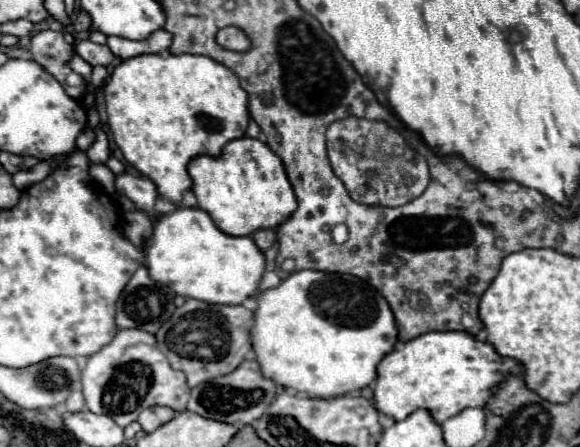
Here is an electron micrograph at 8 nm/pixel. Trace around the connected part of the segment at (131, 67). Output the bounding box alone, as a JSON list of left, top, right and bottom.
[105,54,251,204]

